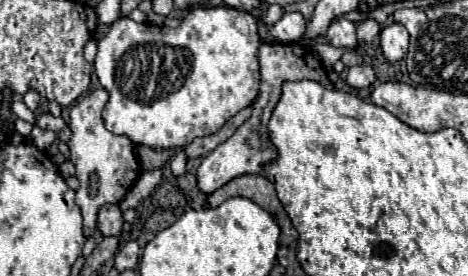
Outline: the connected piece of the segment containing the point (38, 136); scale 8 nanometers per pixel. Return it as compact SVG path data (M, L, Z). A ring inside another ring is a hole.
M33 127L31 135L27 137L29 143L33 143L39 151L47 151L51 147L51 143L57 139L57 135L53 131L43 131L39 127Z

